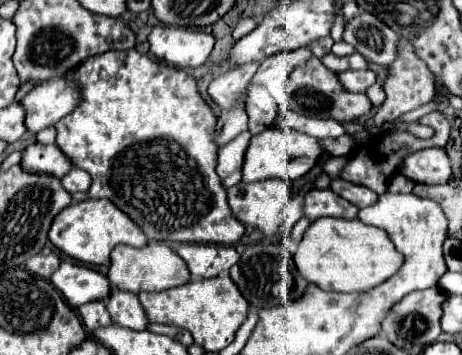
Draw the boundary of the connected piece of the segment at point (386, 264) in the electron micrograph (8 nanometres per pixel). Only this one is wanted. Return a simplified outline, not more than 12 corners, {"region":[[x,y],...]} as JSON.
{"region":[[317,218],[293,258],[327,292],[365,292],[401,268],[387,234]]}

